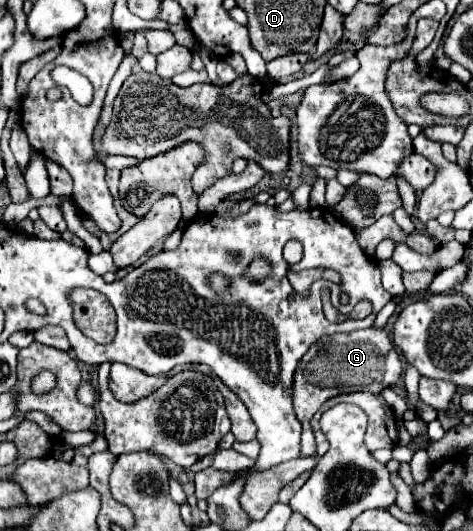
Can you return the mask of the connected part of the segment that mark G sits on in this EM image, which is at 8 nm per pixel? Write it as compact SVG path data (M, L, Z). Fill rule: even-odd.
M355 330L349 334L323 336L321 342L311 346L301 358L293 378L293 408L295 416L303 426L301 434L301 456L315 456L315 438L311 436L309 420L321 408L321 404L337 394L345 392L381 392L395 384L401 376L401 360L395 346L385 330Z

